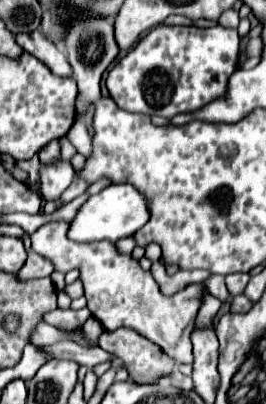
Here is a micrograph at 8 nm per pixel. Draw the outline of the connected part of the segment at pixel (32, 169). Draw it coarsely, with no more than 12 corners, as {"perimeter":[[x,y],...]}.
{"perimeter":[[38,157],[18,161],[20,169],[30,175],[30,185],[38,181]]}

